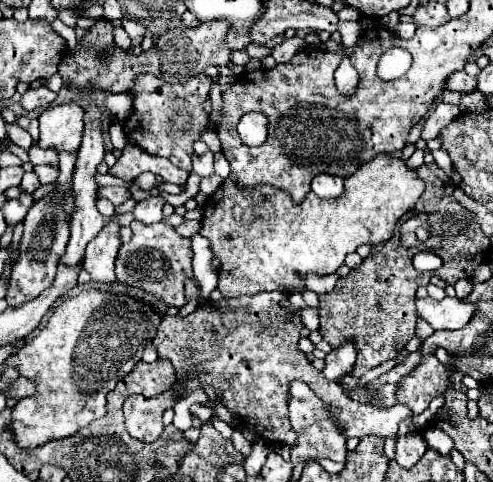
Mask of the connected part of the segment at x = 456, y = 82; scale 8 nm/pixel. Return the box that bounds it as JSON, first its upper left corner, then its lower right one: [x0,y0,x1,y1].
[446,71,476,93]

